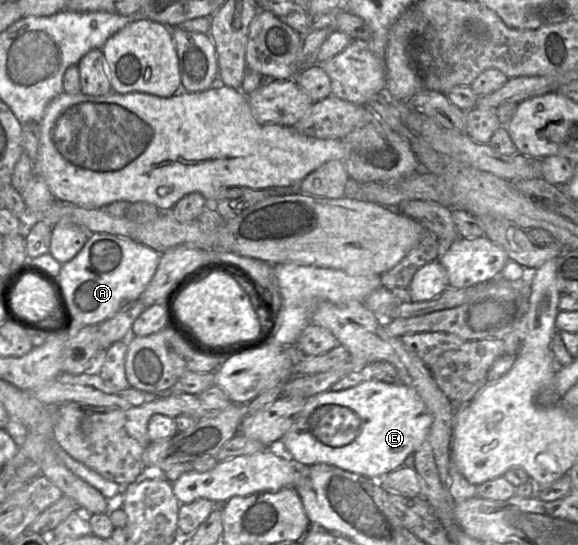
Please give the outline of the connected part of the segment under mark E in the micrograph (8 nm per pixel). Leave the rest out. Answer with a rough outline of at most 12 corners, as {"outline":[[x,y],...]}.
{"outline":[[366,378],[308,398],[281,439],[299,466],[380,479],[433,418],[413,388]]}

